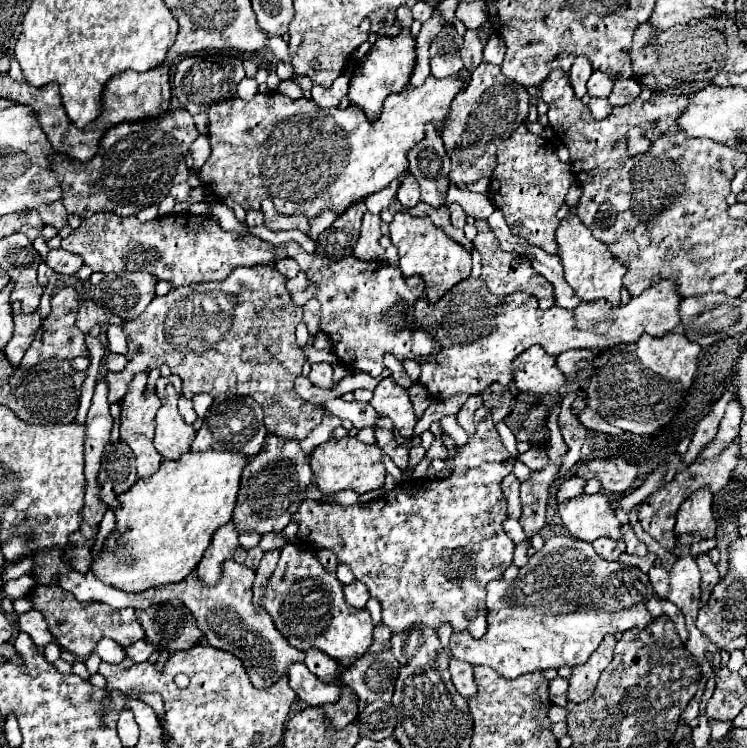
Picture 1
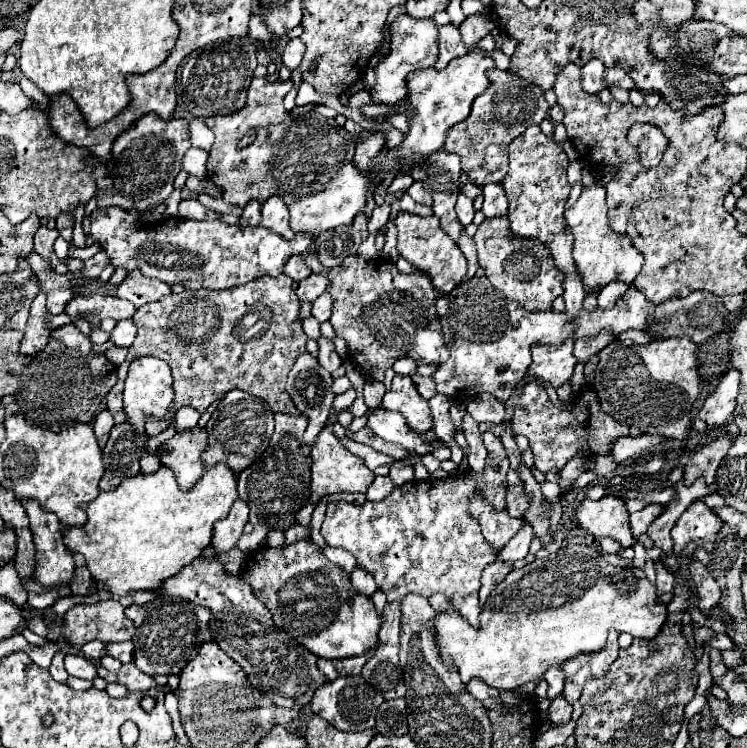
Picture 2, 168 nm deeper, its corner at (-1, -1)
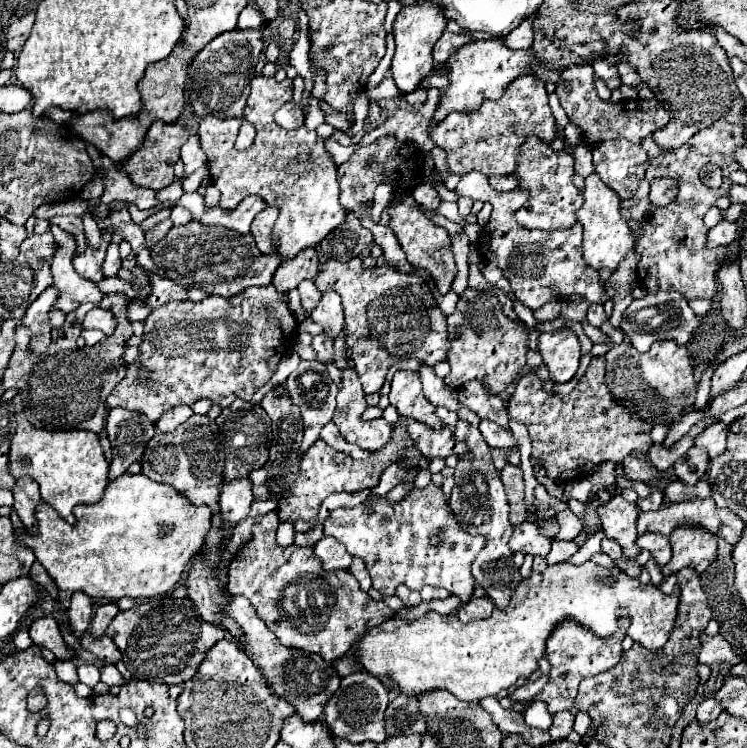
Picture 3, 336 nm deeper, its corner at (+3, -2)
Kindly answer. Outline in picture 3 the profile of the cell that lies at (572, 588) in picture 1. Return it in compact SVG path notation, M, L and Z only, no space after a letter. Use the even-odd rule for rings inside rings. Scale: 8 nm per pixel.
M563 561L547 565L543 573L531 571L531 575L513 589L513 599L509 601L509 607L505 611L493 609L493 615L487 619L462 623L455 615L439 615L435 611L429 611L415 621L401 623L397 619L389 619L379 627L367 629L353 645L353 649L357 651L357 657L367 673L381 679L385 679L385 675L391 675L391 679L405 695L417 695L431 689L447 689L461 701L479 701L487 695L497 695L499 691L509 689L517 683L519 677L529 677L531 673L535 673L537 661L545 655L545 643L559 623L581 623L581 627L593 631L593 635L607 637L617 631L617 609L627 609L631 615L629 637L633 641L639 641L645 649L657 651L667 643L669 633L675 625L677 603L679 589L675 589L671 595L663 595L655 585L643 585L617 567L609 569L593 561L585 561L583 565L571 565Z

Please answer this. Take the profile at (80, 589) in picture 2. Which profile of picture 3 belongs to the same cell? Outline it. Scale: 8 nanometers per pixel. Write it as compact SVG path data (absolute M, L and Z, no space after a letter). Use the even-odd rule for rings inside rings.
M75 591L71 597L71 605L69 605L69 621L71 621L73 633L77 637L81 637L89 629L91 617L93 617L91 597L81 593L81 591Z

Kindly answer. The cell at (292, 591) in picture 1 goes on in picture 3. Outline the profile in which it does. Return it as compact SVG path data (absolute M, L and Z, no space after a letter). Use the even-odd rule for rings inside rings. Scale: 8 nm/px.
M275 511L257 517L255 522L253 539L231 561L227 591L247 597L283 645L319 653L331 663L349 651L357 635L393 615L383 601L373 601L363 593L357 579L347 571L325 571L311 547L279 547L275 543L275 528L280 520Z

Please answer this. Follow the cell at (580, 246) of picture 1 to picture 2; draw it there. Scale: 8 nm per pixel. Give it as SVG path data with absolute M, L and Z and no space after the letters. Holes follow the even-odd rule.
M593 184L593 186L583 188L579 200L565 212L565 218L567 218L569 228L573 232L573 238L575 238L573 258L575 258L577 270L583 278L587 292L603 288L613 280L633 284L635 276L641 272L643 256L639 254L639 250L633 250L629 236L619 234L611 228L609 218L607 218L605 186L603 184Z

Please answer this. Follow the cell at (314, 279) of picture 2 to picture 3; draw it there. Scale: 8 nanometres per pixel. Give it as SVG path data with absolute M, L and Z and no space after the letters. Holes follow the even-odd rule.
M313 281L299 283L297 291L299 291L299 295L301 295L301 305L303 305L305 313L309 315L309 313L317 307L317 303L319 303L319 299L321 299L321 293L317 291L317 287L315 287Z

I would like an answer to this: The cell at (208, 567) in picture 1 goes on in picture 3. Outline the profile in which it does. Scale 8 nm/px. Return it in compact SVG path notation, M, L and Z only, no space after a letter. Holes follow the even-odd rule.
M243 477L243 479L233 479L229 483L223 483L221 501L219 501L221 521L235 527L249 515L251 503L253 503L253 493L251 493L249 479Z

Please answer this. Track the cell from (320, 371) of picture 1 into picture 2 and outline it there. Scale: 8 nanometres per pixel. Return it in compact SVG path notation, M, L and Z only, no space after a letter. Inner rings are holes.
M321 336L321 338L317 340L317 344L319 344L317 360L321 362L321 366L323 366L325 370L335 372L335 370L341 366L341 358L339 358L339 354L333 350L333 348L335 348L333 342L331 342L327 336Z

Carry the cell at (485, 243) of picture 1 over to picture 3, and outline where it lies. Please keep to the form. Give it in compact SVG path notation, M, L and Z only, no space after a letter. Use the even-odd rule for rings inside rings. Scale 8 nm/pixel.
M467 173L461 177L457 195L469 199L481 199L493 205L493 213L489 223L483 227L481 247L487 263L497 265L503 275L509 279L509 285L515 297L527 305L529 309L539 309L547 301L563 299L567 295L579 293L585 295L591 303L605 303L609 297L603 289L599 273L583 263L581 253L581 225L575 223L571 229L557 231L529 231L519 227L513 221L513 213L525 205L527 193L523 189L497 192L487 183L487 177L481 173Z

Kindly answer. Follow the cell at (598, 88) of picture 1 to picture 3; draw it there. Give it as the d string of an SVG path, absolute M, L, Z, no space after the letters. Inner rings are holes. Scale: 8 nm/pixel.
M619 65L619 77L621 77L621 83L623 85L631 85L631 87L637 87L641 83L639 75L635 71L631 71L627 65Z

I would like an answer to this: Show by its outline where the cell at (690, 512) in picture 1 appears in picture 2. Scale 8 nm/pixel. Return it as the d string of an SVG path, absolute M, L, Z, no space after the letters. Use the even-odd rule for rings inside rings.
M697 500L681 514L675 528L671 530L675 542L675 554L679 556L689 542L695 542L697 546L711 552L715 536L721 530L721 526L723 522L715 514L711 514L711 510L701 500Z

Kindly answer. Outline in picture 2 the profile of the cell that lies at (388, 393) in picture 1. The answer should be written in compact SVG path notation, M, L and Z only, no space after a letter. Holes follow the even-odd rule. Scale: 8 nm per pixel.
M395 376L391 390L383 396L383 406L387 410L401 412L409 426L417 430L419 434L433 428L433 414L429 408L429 402L419 396L415 382L409 376Z

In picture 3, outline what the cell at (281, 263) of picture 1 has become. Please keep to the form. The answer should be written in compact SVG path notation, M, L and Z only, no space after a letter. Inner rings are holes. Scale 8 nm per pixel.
M313 247L299 251L293 259L285 259L273 275L273 285L277 291L287 293L295 289L305 279L315 279L317 275L317 251Z

